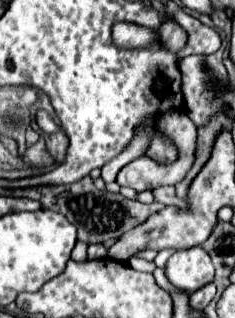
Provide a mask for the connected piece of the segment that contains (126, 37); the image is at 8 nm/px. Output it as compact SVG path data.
M116 24L112 28L114 44L120 48L140 48L156 40L156 32L136 24Z

